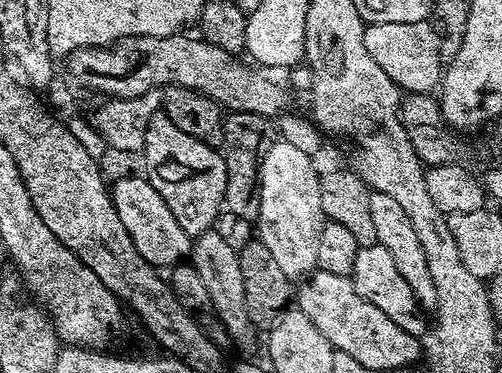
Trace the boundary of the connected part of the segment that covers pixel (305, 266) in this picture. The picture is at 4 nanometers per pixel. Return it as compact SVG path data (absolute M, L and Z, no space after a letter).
M275 141L262 162L257 238L291 281L297 280L297 275L309 276L318 267L320 229L328 222L320 197L320 171L314 168L314 162L304 149L296 149L296 145L285 141Z

